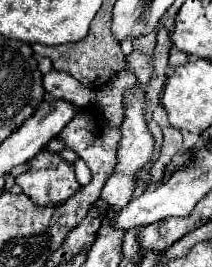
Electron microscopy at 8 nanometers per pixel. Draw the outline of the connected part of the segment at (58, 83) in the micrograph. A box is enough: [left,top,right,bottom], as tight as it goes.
[43,70,95,108]

